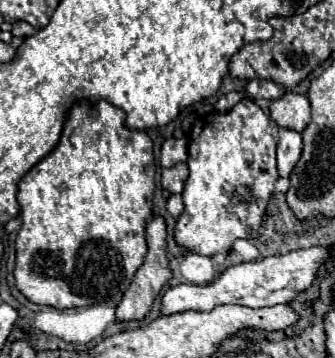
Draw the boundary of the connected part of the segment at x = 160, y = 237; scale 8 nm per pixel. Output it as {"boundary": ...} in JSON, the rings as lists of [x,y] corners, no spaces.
{"boundary":[[[152,216],[152,220],[146,226],[146,240],[148,240],[148,254],[144,264],[134,274],[134,280],[130,288],[124,292],[122,302],[116,308],[116,320],[140,320],[148,314],[154,298],[162,290],[164,284],[172,280],[172,272],[168,268],[168,256],[166,256],[166,220],[162,216]]]}

